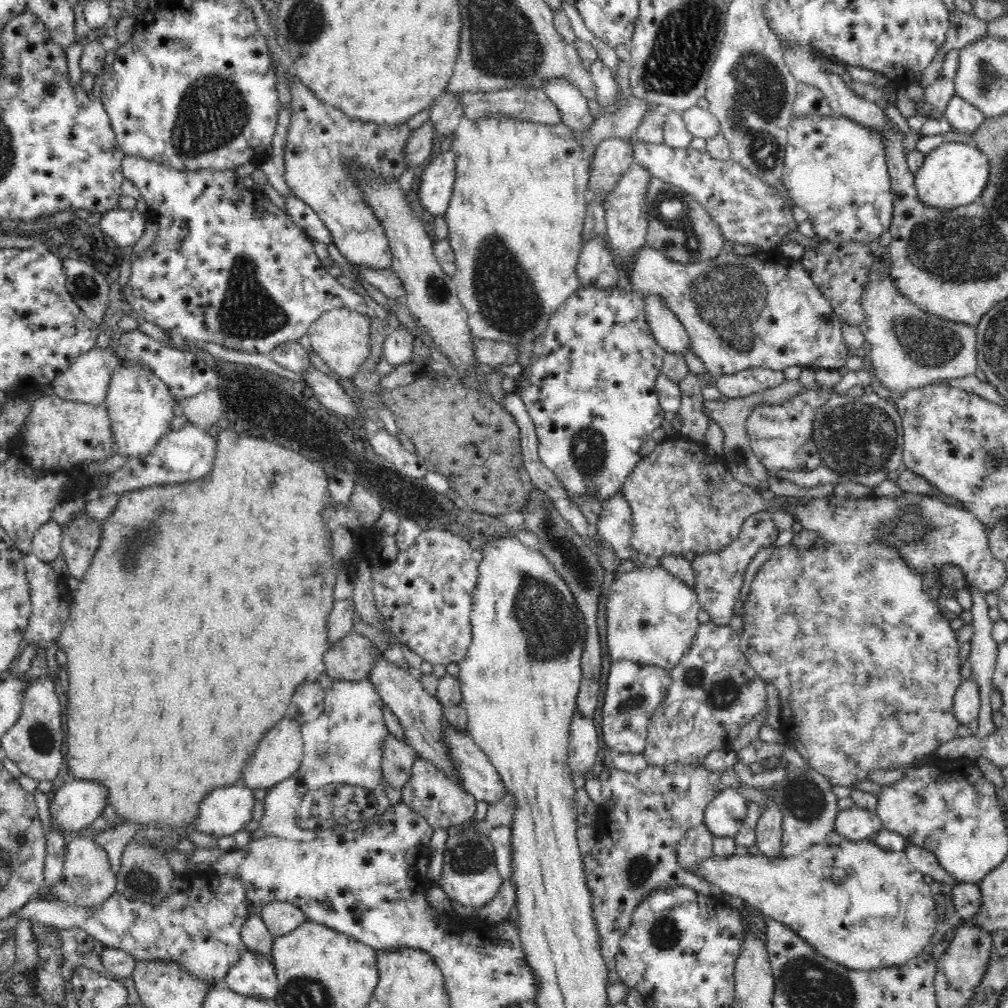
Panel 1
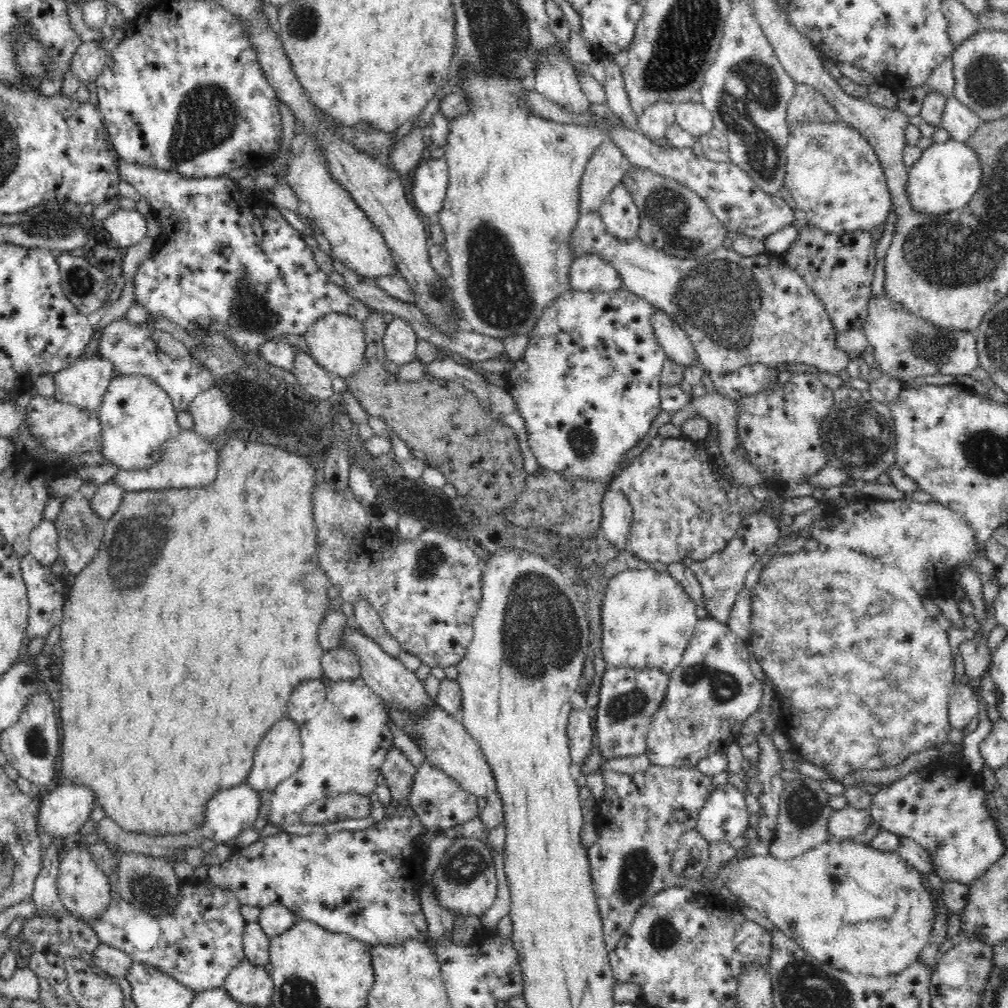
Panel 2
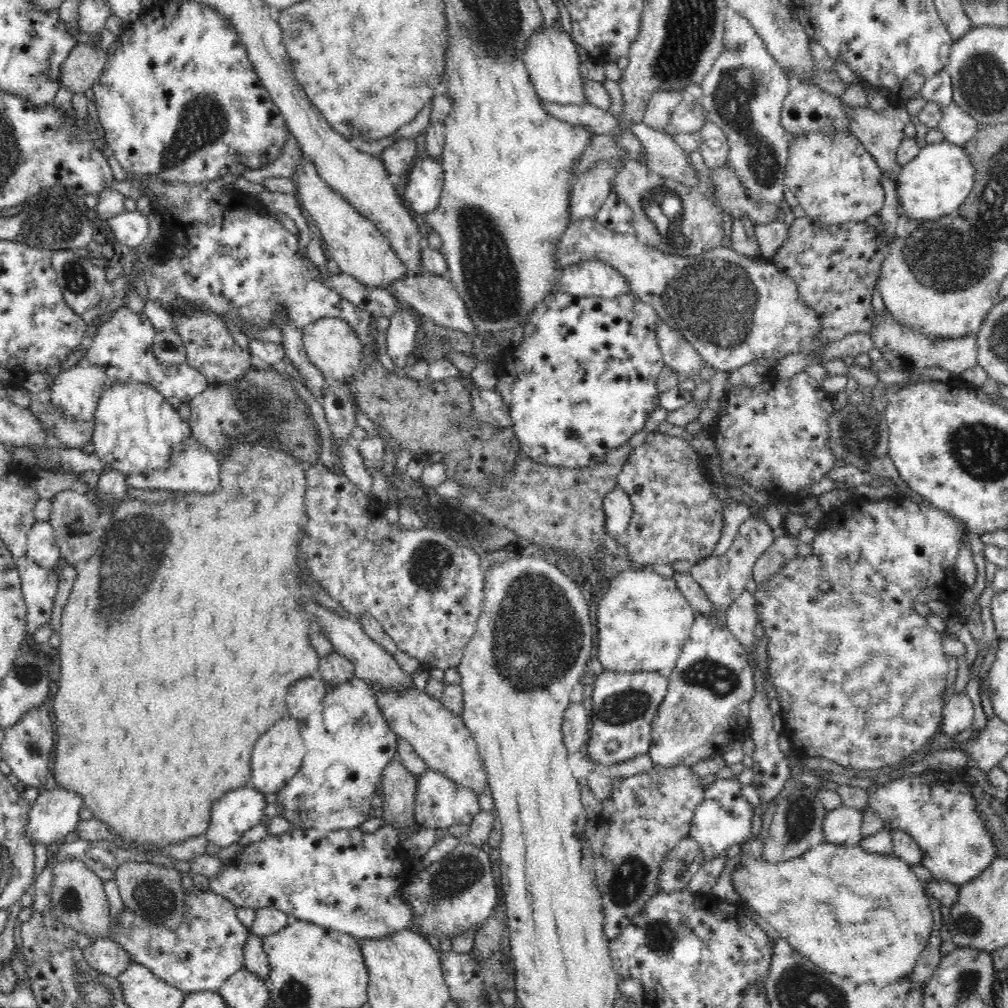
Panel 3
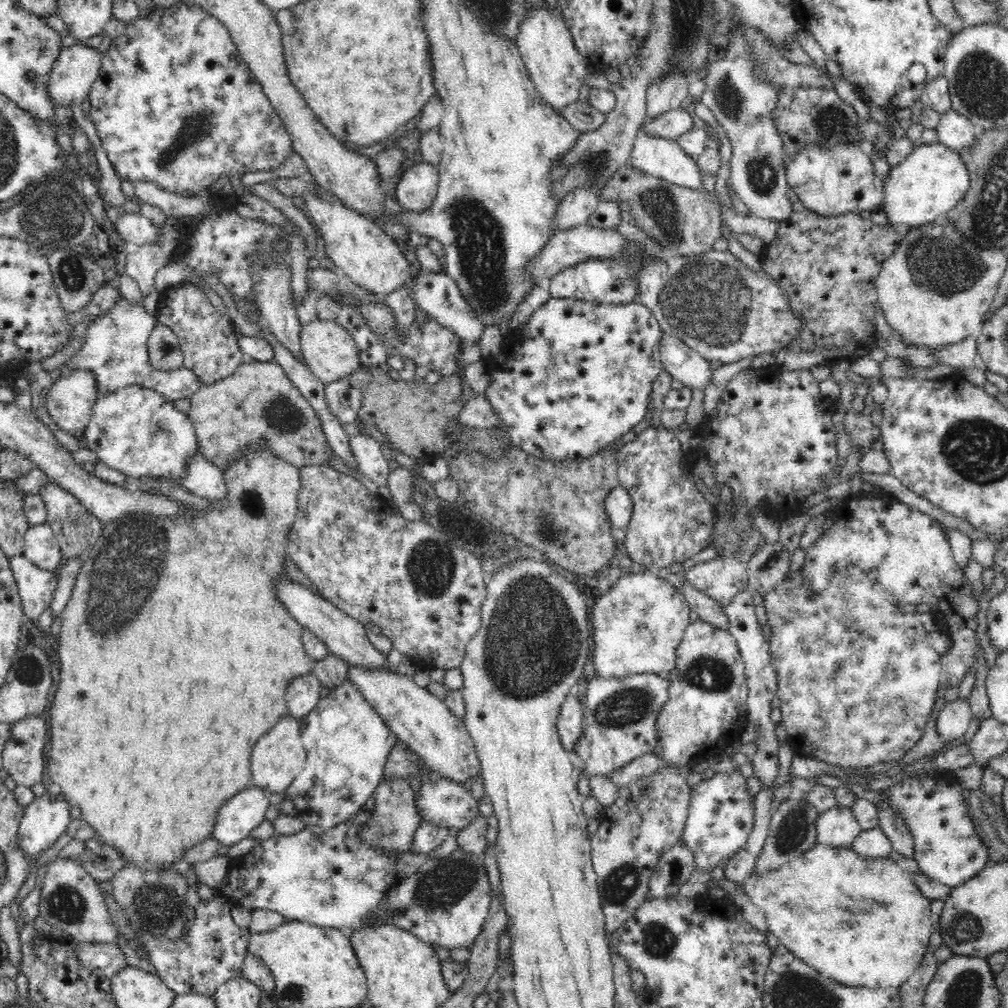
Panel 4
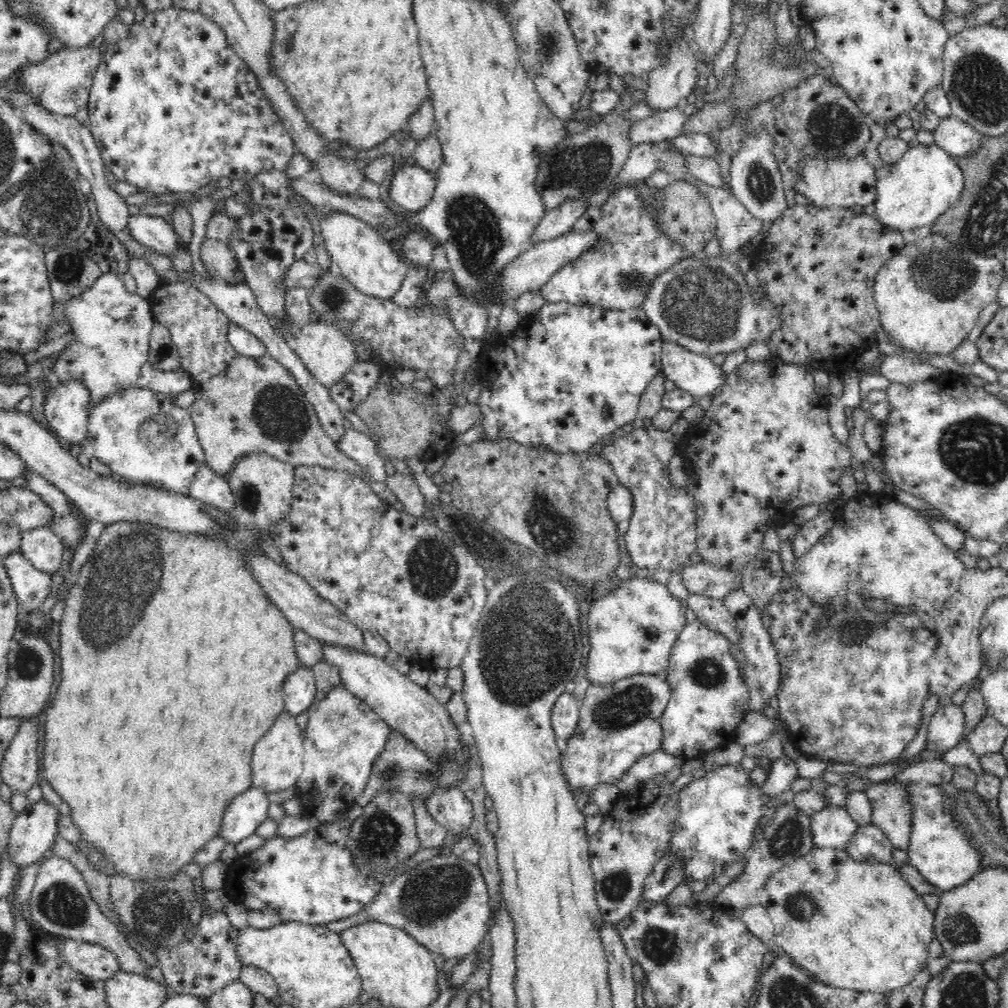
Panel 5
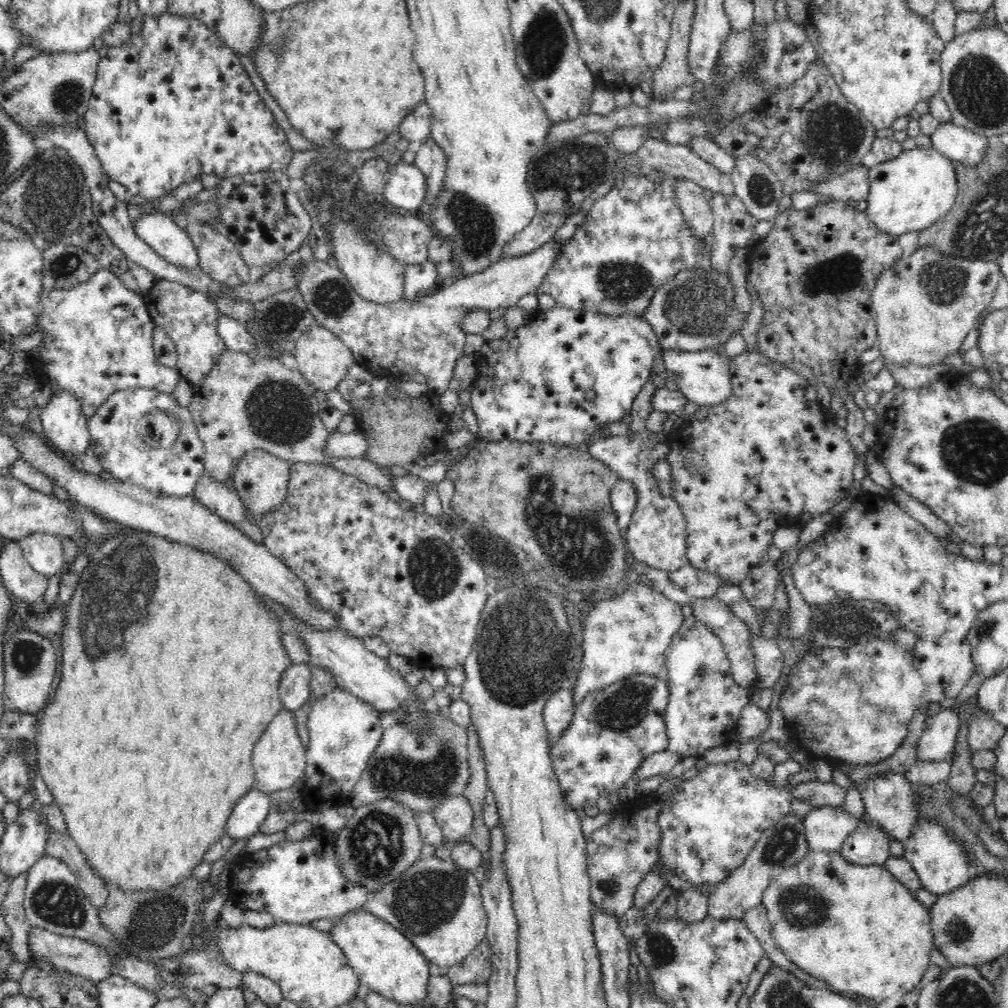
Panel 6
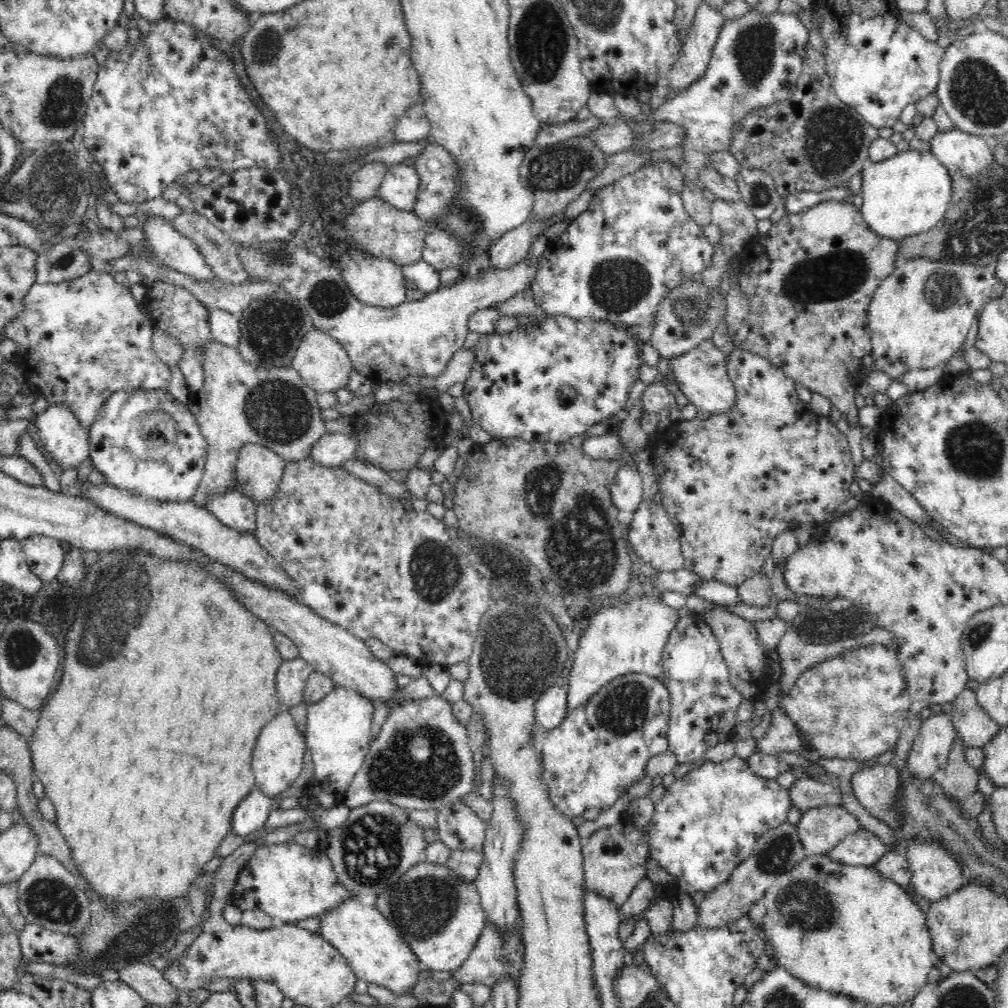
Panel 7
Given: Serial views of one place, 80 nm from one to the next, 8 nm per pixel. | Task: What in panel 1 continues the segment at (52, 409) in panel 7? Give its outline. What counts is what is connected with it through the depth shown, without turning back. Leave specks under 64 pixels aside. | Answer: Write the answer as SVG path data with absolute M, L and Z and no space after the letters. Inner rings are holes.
M92 348L57 376L51 386L64 400L100 404L105 402L112 375L121 360L108 348Z

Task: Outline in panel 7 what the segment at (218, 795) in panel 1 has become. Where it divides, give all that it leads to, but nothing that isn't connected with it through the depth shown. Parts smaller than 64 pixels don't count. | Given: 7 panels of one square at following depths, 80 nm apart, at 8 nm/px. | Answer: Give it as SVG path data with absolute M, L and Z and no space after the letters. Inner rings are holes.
M254 788L234 810L231 834L244 838L261 834L270 816L270 797Z

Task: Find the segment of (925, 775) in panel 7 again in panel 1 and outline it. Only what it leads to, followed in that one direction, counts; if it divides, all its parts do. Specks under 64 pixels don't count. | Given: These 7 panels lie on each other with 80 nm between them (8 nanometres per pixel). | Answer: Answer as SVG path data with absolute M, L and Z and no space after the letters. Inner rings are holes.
M969 677L960 683L954 696L954 717L958 725L968 725L979 718L980 708L980 687Z

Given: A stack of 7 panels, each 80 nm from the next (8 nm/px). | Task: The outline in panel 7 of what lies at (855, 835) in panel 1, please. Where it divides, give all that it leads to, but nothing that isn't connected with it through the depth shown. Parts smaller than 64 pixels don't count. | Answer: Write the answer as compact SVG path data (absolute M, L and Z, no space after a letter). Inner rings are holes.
M840 804L834 806L822 805L816 808L806 809L799 819L797 823L798 835L800 835L800 842L806 849L806 857L827 853L841 840L844 840L846 836L855 834L860 828L858 818L850 814Z

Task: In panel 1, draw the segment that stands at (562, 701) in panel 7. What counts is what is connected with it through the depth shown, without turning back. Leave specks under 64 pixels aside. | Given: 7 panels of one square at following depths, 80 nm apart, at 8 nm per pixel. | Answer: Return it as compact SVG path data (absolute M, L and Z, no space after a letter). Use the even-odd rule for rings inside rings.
M578 710L572 718L568 748L569 768L576 775L589 772L595 764L600 740L593 718L583 716Z

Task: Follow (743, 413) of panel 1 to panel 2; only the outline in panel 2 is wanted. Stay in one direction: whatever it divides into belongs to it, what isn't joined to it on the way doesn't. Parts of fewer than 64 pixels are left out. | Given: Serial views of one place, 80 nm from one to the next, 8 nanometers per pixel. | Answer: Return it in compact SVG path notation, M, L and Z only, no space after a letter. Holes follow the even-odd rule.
M718 391L713 393L707 393L701 397L694 397L688 401L688 404L684 405L684 408L670 414L670 421L677 427L681 427L688 418L692 416L702 416L707 418L712 426L717 427L719 440L719 449L721 457L726 462L727 466L733 474L733 478L736 482L746 486L758 486L764 485L763 474L758 472L758 469L748 460L747 452L743 449L743 446L739 445L739 436L737 433L737 418L739 417L739 408L737 408L737 400L730 399L720 394Z

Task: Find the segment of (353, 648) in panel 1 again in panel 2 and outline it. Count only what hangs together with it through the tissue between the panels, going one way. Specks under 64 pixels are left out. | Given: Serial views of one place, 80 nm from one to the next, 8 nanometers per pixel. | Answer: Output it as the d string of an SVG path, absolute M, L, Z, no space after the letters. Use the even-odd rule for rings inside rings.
M341 645L325 651L321 665L323 676L334 682L360 677L360 661L351 650Z

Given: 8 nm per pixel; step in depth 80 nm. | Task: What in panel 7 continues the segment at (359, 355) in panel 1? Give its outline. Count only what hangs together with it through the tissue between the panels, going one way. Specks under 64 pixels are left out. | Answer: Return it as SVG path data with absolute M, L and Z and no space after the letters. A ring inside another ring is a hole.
M312 329L301 339L298 351L292 360L294 370L297 370L304 382L317 393L335 392L346 387L352 374L353 366L348 352L336 339L321 330Z

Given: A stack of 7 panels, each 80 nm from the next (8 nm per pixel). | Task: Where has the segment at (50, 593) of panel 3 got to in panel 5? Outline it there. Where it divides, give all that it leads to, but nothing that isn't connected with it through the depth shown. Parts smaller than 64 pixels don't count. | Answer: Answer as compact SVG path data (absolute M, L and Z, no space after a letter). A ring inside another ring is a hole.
M20 550L3 557L3 563L20 606L29 613L40 613L46 594L52 590L51 574L36 570Z

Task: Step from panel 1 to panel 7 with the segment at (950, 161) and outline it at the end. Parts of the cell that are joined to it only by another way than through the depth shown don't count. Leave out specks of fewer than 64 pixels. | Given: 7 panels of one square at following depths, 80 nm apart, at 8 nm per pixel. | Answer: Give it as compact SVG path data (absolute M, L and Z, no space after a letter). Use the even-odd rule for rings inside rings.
M908 149L863 168L860 212L868 229L882 238L906 239L934 229L952 200L952 177L931 151Z

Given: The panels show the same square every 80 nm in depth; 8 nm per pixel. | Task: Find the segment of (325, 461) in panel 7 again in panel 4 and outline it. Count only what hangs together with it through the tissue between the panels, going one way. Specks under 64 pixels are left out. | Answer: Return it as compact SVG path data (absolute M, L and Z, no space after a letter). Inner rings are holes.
M370 435L349 436L350 450L353 452L357 467L362 474L372 480L385 494L389 470L387 460L380 451L380 443Z

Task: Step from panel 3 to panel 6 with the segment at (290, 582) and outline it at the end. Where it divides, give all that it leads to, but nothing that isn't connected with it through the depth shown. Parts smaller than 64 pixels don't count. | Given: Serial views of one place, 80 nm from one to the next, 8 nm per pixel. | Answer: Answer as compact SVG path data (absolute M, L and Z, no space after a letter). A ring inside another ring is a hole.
M254 449L246 454L243 454L236 463L229 484L238 492L248 520L260 520L263 514L279 507L288 494L289 468L291 463L286 462L276 455L264 450ZM133 529L128 534L112 534L108 536L100 546L98 550L89 558L89 563L86 568L79 575L79 581L77 583L78 588L74 592L74 598L68 606L68 620L65 620L62 633L62 676L59 683L54 699L48 701L47 706L44 710L44 718L40 722L40 729L34 736L36 739L36 764L38 765L38 772L42 776L46 783L48 790L52 793L53 801L60 807L60 810L64 813L64 819L66 820L66 829L68 829L68 835L72 837L72 840L79 846L81 853L85 856L87 863L103 878L103 881L107 886L119 886L126 892L136 892L136 890L168 890L168 888L174 888L176 884L184 882L188 876L192 876L192 870L196 866L204 861L204 856L208 852L209 846L212 843L218 841L224 834L227 826L228 816L232 812L232 808L236 802L242 798L250 789L254 788L254 768L252 768L252 748L254 744L258 742L258 738L262 736L262 732L266 730L268 722L272 722L274 718L280 714L283 709L283 705L280 701L279 688L280 688L280 677L282 671L292 664L291 658L286 654L283 647L282 637L285 632L282 629L282 624L279 618L271 610L265 608L264 599L260 594L252 588L252 585L239 573L233 569L233 566L229 565L229 562L216 558L213 554L206 554L197 548L192 548L187 544L181 542L174 542L164 536L158 536L145 530ZM86 598L114 598L116 602L120 604L112 604L112 608L108 608L110 604L108 602L92 602L92 600L86 600Z

